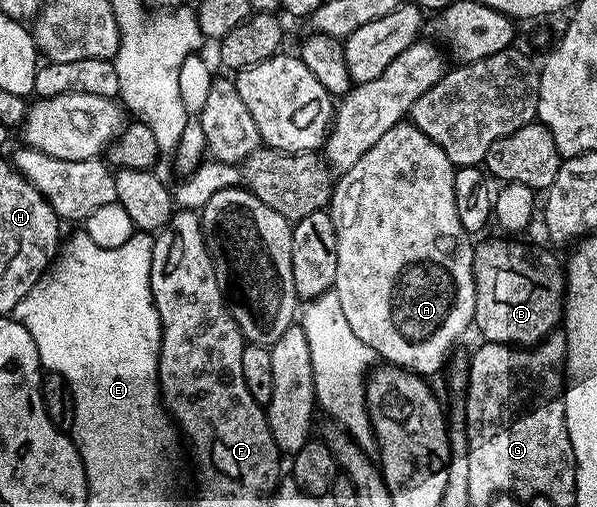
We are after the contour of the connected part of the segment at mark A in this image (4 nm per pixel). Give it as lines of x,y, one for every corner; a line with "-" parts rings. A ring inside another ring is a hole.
410,121
382,133
351,169
335,180
330,214
338,233
338,273
334,288
346,322
385,364
432,377
453,354
456,342
473,326
476,308
473,236
458,221
454,205
456,168
422,129

